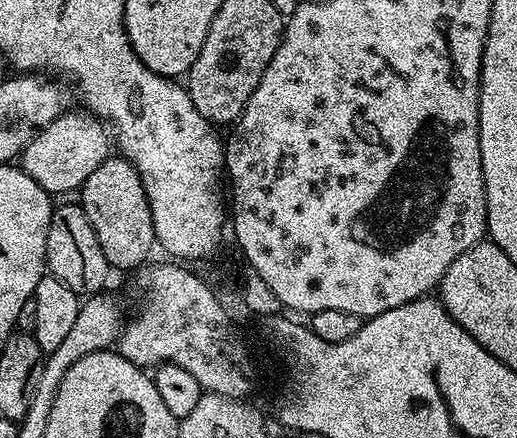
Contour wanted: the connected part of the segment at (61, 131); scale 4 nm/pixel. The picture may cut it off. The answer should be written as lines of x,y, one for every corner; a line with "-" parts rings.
65,112
44,130
39,130
30,144
26,144
24,153
18,159
20,169
49,196
80,188
86,176
90,176
90,172
98,168
98,164
110,157
110,134
105,123
87,112
79,113

